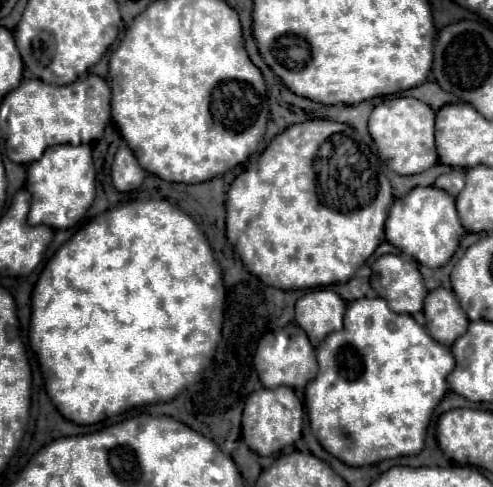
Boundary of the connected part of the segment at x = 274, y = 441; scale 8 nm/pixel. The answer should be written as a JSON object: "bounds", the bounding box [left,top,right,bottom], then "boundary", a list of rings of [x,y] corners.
{"bounds":[242,388,304,456],"boundary":[[[260,388],[246,400],[246,408],[242,412],[242,438],[258,456],[278,454],[282,448],[294,444],[302,436],[304,414],[304,405],[296,398],[292,388]]]}

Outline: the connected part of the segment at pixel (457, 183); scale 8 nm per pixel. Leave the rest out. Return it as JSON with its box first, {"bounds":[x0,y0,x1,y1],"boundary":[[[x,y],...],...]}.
{"bounds":[434,168,464,196],"boundary":[[[456,168],[456,170],[452,170],[450,174],[442,174],[442,176],[434,182],[434,186],[446,190],[446,192],[452,194],[452,196],[456,196],[456,194],[462,190],[462,186],[464,186],[464,170],[462,170],[462,168]]]}

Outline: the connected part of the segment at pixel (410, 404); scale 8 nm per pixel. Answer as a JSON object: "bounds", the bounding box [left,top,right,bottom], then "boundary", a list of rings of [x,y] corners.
{"bounds":[306,298,454,466],"boundary":[[[360,298],[348,304],[344,328],[318,346],[318,374],[306,386],[306,408],[314,436],[332,456],[350,466],[368,466],[386,458],[418,454],[436,404],[444,398],[446,376],[454,370],[450,348],[436,342],[410,314],[396,314],[384,298]]]}

